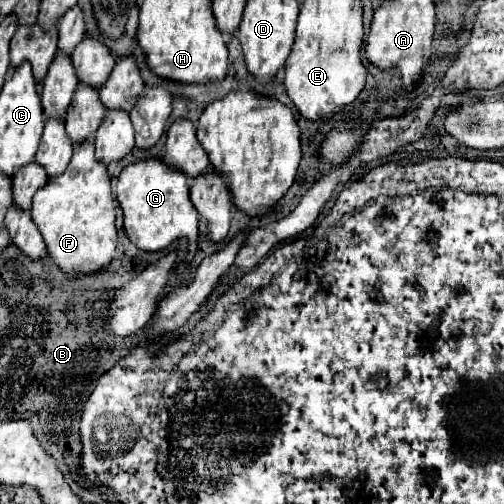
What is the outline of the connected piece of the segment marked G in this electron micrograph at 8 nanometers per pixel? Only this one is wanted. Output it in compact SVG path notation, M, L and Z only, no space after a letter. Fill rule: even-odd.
M158 159L136 161L118 177L118 203L124 213L124 231L128 239L142 251L160 251L176 241L186 241L186 263L198 249L198 213L190 205L188 183L182 173L172 173Z

